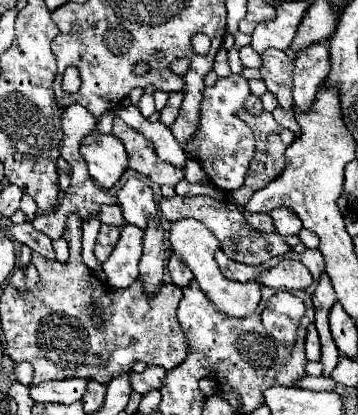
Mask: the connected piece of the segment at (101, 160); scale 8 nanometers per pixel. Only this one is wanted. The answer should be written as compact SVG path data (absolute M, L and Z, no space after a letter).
M90 133L80 145L80 153L88 163L90 177L104 189L112 189L128 169L124 145L112 135Z

